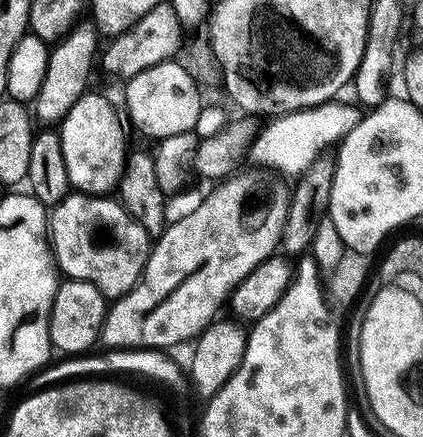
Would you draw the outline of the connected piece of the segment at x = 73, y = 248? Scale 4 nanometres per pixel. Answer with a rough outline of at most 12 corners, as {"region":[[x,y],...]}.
{"region":[[69,192],[50,213],[65,278],[126,295],[150,238],[119,200]]}

